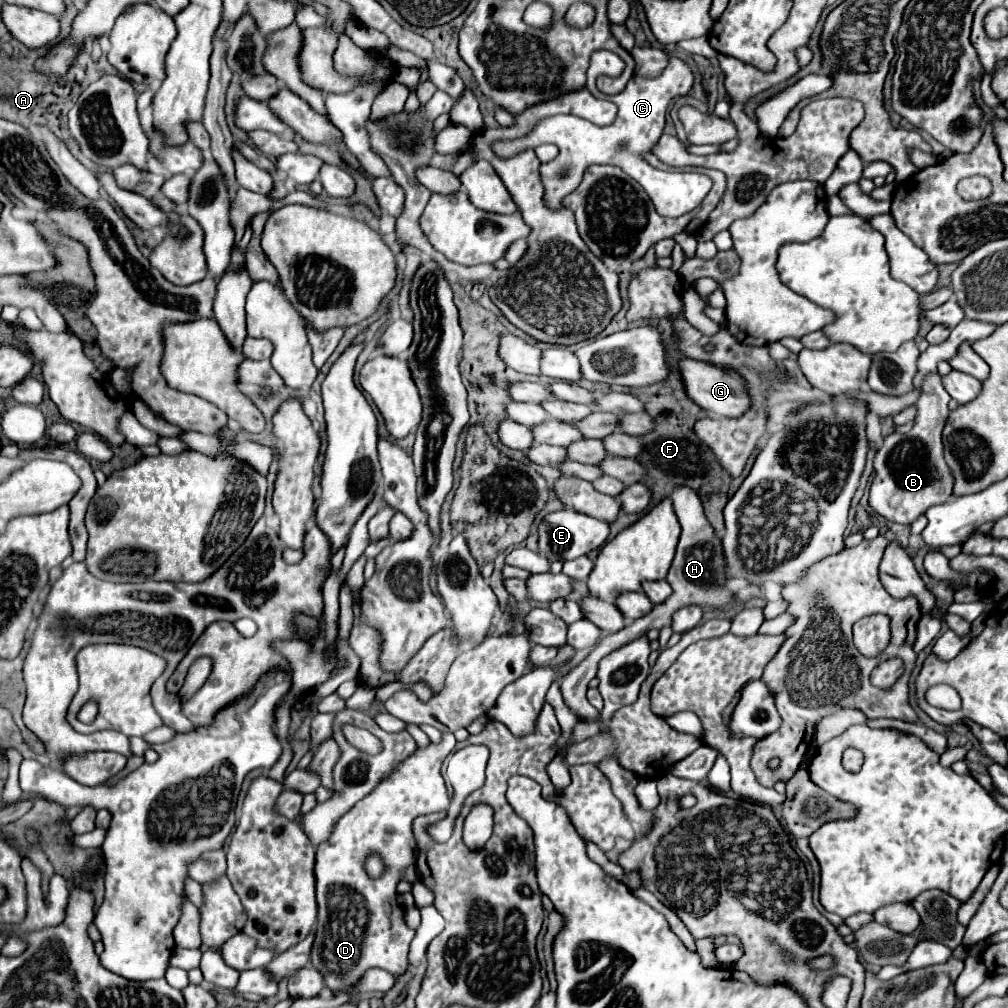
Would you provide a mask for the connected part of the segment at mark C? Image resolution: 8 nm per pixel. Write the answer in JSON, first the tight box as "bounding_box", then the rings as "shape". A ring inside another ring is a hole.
{"bounding_box":[492,57,712,217],"shape":[[[670,57],[670,65],[664,69],[664,73],[656,79],[646,79],[646,77],[638,77],[634,75],[626,89],[622,93],[612,95],[611,102],[618,106],[618,116],[616,121],[608,127],[598,127],[592,125],[584,119],[578,117],[570,117],[570,115],[554,115],[554,117],[544,117],[540,119],[534,129],[530,133],[526,133],[520,139],[508,139],[508,141],[494,141],[492,143],[492,151],[498,157],[514,157],[516,153],[522,153],[524,149],[534,149],[536,145],[542,143],[554,143],[560,147],[560,153],[554,161],[542,165],[540,173],[542,173],[542,183],[546,189],[546,203],[552,209],[562,207],[562,197],[572,193],[584,175],[584,169],[588,165],[600,163],[600,165],[618,165],[622,167],[632,179],[636,179],[646,193],[650,195],[656,211],[664,217],[680,217],[692,209],[696,209],[702,199],[708,195],[712,181],[706,175],[700,173],[668,173],[668,171],[658,171],[654,167],[650,167],[640,155],[650,151],[652,145],[658,141],[658,137],[662,135],[664,123],[666,123],[666,111],[668,105],[674,97],[678,95],[686,95],[692,87],[692,73],[690,67],[676,59]],[[560,163],[562,163],[562,177],[560,177]]]}

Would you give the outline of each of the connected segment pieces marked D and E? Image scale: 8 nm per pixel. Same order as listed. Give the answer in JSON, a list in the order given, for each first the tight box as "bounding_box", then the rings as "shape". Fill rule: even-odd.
[{"bounding_box":[312,733,454,989],"shape":[[[442,733],[440,743],[418,747],[416,753],[400,761],[368,797],[360,799],[342,815],[330,839],[316,849],[318,921],[312,965],[322,973],[328,989],[352,989],[370,967],[386,969],[392,975],[400,975],[408,969],[408,945],[414,931],[404,923],[404,907],[396,901],[396,885],[402,879],[402,871],[414,863],[416,843],[410,827],[414,817],[448,811],[450,807],[440,767],[454,745],[454,735]],[[370,851],[380,853],[386,863],[386,873],[380,879],[370,879],[364,871],[364,859]]]},{"bounding_box":[538,509,608,563],"shape":[[[562,509],[562,511],[554,511],[548,513],[540,525],[538,525],[538,547],[540,553],[552,563],[552,561],[570,561],[576,557],[582,557],[586,553],[590,553],[592,549],[598,549],[600,545],[606,543],[608,539],[608,523],[594,519],[590,515],[572,511],[572,509]]]}]

